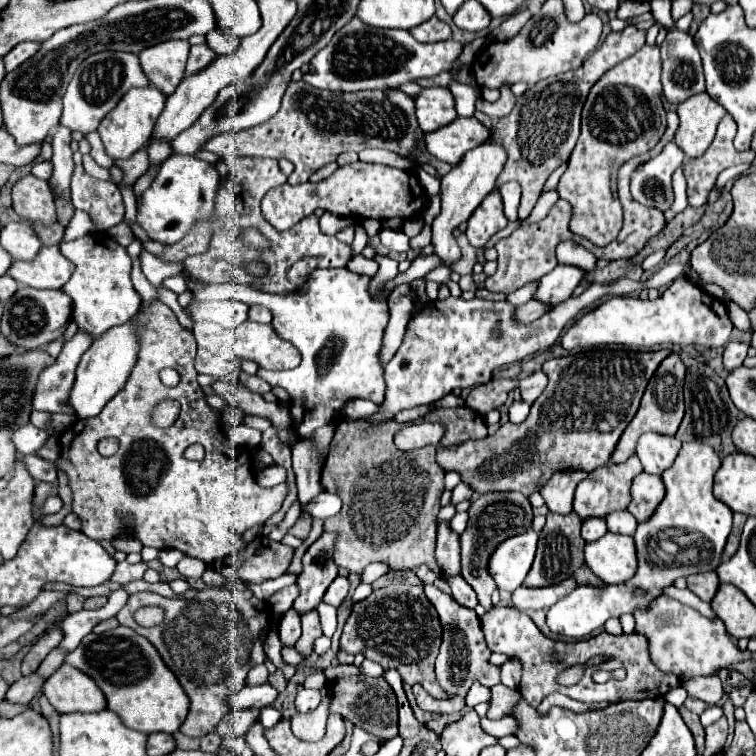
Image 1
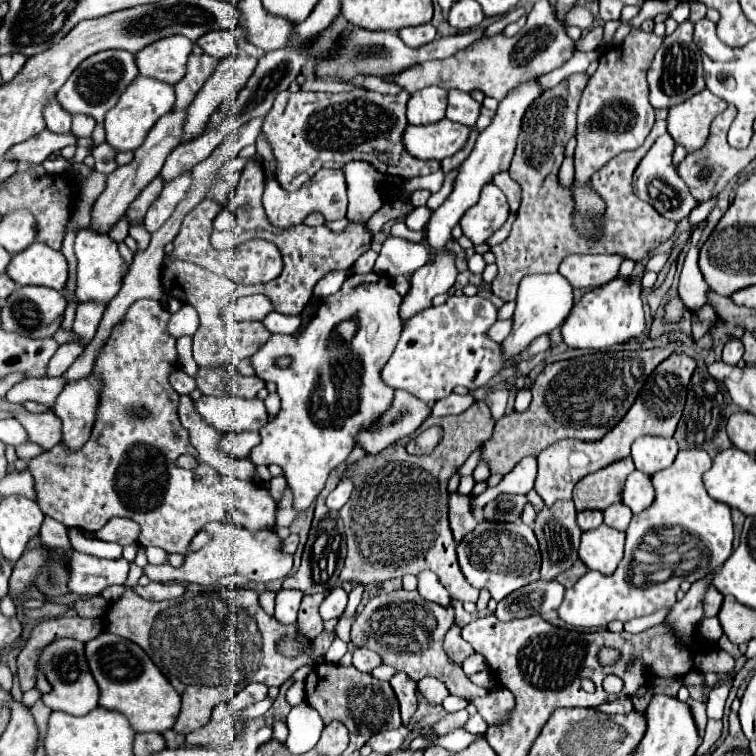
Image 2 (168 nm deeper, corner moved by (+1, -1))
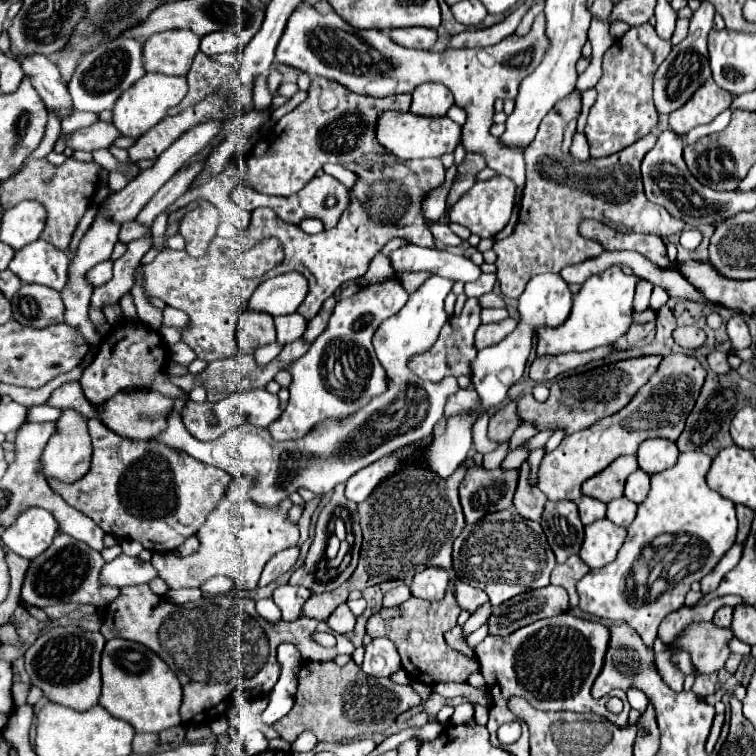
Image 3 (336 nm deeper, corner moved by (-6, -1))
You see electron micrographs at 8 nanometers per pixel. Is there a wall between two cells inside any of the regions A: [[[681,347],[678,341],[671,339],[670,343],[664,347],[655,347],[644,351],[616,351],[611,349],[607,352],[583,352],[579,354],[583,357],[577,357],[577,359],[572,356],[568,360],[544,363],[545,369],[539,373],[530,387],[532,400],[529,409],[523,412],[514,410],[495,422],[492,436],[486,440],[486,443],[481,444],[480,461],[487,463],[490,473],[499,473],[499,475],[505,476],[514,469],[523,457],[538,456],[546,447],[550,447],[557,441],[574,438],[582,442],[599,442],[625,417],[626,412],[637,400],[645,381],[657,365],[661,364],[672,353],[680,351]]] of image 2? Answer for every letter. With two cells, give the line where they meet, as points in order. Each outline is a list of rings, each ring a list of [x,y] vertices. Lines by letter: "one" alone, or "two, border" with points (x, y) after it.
A: one

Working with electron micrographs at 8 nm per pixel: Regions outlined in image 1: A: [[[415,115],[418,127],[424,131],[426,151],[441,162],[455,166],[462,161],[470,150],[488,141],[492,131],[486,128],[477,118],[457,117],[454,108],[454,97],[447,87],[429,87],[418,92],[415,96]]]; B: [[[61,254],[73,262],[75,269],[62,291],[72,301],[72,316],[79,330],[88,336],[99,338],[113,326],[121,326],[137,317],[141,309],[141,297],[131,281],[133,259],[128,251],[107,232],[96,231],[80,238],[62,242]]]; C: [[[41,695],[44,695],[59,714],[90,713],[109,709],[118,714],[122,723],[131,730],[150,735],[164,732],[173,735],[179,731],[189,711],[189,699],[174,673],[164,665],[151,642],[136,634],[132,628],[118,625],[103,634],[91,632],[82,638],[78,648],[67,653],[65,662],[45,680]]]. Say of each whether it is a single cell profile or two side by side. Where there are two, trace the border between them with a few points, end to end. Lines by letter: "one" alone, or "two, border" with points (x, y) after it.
A: two, border (456, 116), (445, 125), (425, 133)
B: one
C: two, border (65, 662), (67, 661), (74, 665), (93, 680), (105, 697), (107, 708)

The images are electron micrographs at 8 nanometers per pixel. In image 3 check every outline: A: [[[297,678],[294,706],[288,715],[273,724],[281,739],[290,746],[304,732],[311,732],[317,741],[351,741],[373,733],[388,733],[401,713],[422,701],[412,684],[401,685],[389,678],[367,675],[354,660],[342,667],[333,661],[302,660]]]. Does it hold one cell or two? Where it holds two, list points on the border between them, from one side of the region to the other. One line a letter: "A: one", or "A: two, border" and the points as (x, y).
A: one

